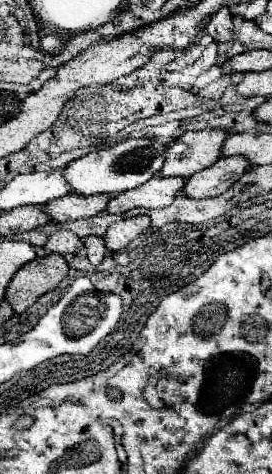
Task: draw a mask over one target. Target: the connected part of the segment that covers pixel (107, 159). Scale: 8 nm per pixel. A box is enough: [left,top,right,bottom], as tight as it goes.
[63,138,165,196]

